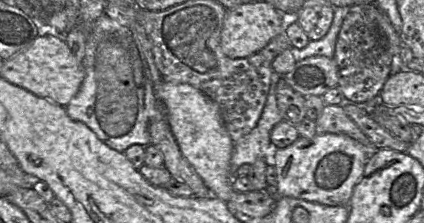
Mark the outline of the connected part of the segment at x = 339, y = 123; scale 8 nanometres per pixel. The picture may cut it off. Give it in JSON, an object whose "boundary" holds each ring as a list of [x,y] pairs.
{"boundary":[[[324,105],[321,114],[315,120],[315,125],[318,135],[326,133],[344,134],[361,143],[369,155],[376,150],[365,134],[345,113],[342,105]]]}

